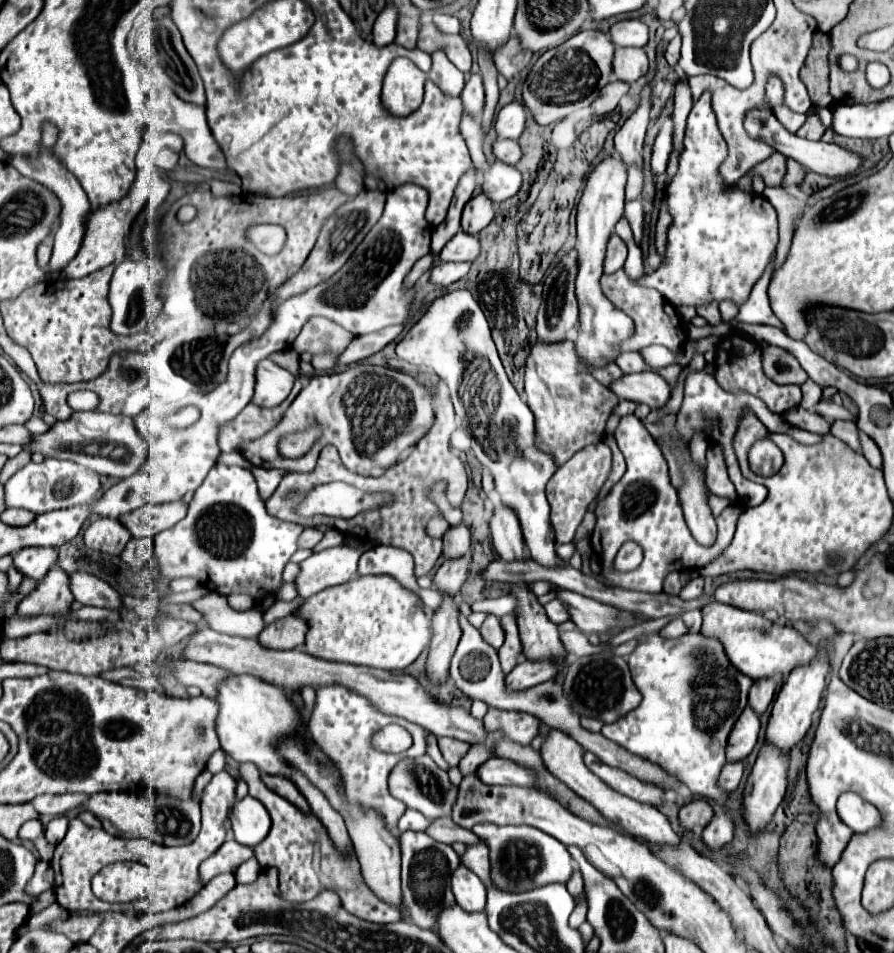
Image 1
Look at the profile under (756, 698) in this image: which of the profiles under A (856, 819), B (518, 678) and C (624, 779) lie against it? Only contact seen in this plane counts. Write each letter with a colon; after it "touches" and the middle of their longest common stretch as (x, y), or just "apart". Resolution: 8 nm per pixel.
A: apart
B: apart
C: apart

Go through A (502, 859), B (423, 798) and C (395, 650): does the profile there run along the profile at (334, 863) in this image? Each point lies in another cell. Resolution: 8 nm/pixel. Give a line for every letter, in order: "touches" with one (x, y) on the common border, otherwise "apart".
A: apart
B: apart
C: apart

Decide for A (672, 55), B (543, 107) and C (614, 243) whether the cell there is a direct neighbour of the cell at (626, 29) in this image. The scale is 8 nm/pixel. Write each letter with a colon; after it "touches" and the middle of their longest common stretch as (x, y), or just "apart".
A: apart
B: touches (611, 41)
C: apart

